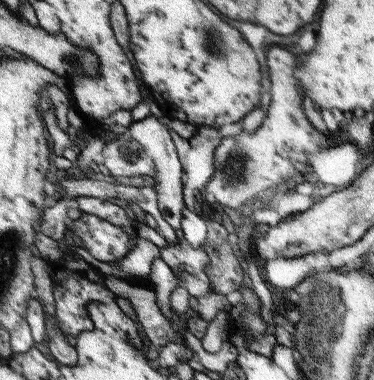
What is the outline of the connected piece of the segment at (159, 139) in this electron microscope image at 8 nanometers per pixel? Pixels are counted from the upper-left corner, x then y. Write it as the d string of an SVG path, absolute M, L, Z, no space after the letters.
M150 115L142 120L136 120L129 127L132 138L142 145L145 152L154 160L156 173L153 178L156 180L153 187L158 194L158 207L160 208L162 217L175 229L181 227L182 210L185 208L184 198L182 197L182 174L183 168L176 145L172 141L168 126L158 121L154 115Z

